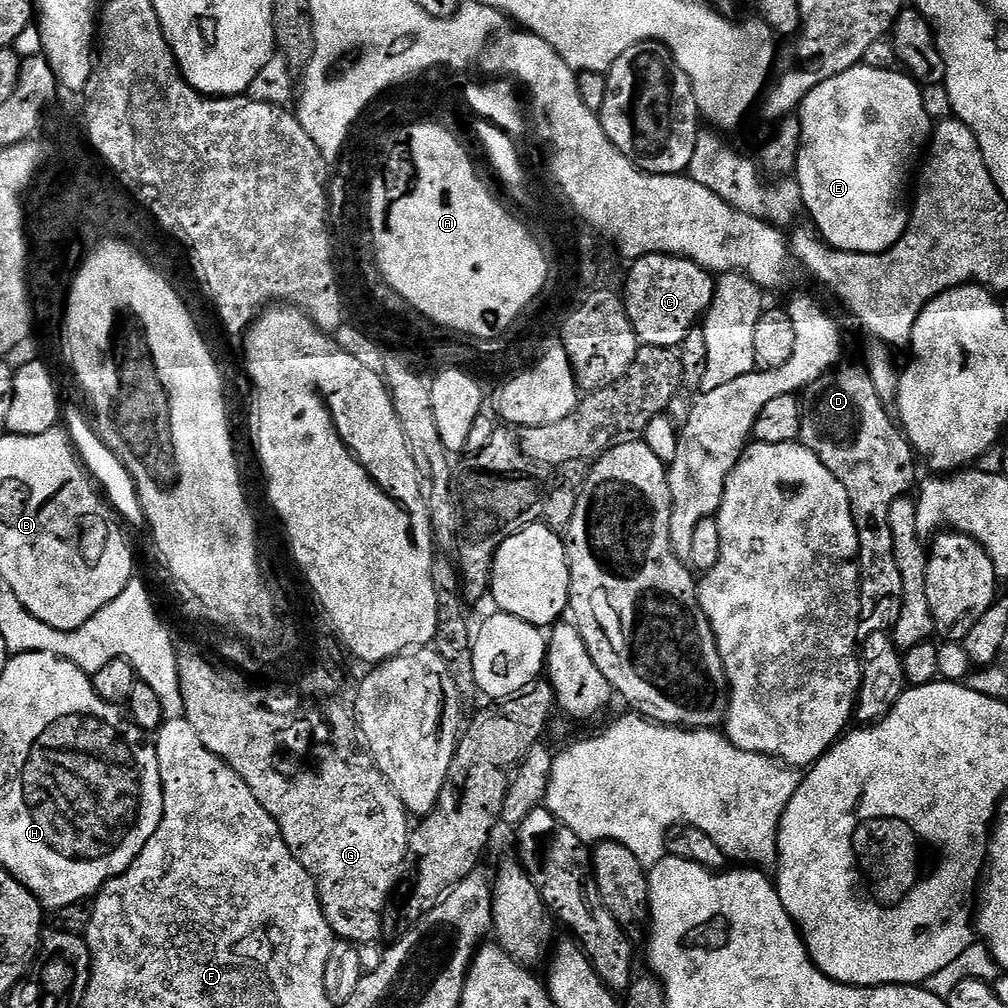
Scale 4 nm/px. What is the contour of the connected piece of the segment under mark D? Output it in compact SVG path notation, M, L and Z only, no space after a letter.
M840 366L831 374L815 380L808 385L806 395L802 400L802 413L800 416L800 438L799 443L804 444L810 451L818 457L826 466L826 470L830 470L830 474L834 474L834 478L838 478L838 482L842 482L842 486L846 486L846 494L852 503L852 517L856 523L858 530L858 542L860 543L860 622L864 626L895 626L898 622L898 614L902 614L902 602L904 595L902 594L902 570L898 570L898 562L894 558L894 534L890 534L890 506L894 506L894 502L900 496L909 495L913 491L914 485L917 483L916 463L918 457L908 442L908 437L898 427L897 421L888 417L889 409L882 402L882 398L878 398L878 390L874 390L874 382L870 382L867 367L860 368L844 368Z

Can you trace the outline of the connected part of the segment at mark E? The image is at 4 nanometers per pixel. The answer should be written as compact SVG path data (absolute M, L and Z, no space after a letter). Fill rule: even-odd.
M861 62L854 65L850 70L846 70L829 80L824 80L818 86L814 86L814 90L810 90L810 94L804 100L804 103L800 105L798 109L799 116L800 149L796 155L794 179L802 190L804 212L807 215L812 215L813 222L811 221L811 223L814 225L820 239L828 247L836 249L837 252L857 252L858 254L874 254L876 256L880 252L893 248L904 236L904 231L908 228L910 219L910 185L913 183L914 173L917 171L918 165L921 163L922 157L925 155L932 139L934 121L926 110L924 88L903 70L873 70L871 66L866 66Z

